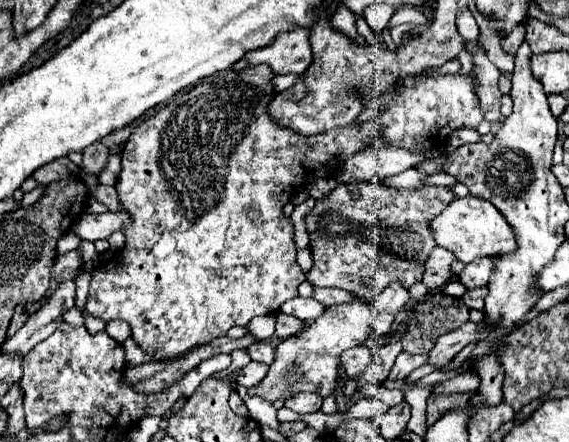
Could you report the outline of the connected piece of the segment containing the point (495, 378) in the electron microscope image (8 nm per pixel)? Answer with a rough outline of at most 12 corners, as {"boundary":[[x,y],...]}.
{"boundary":[[497,353],[473,363],[481,377],[471,403],[503,401],[503,371]]}

